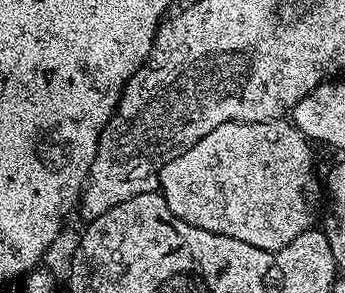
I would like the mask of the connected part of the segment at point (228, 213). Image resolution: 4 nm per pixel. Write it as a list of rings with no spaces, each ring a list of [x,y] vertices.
[[[288,120],[218,124],[214,132],[206,132],[198,144],[181,150],[161,168],[158,190],[170,212],[194,228],[206,228],[206,232],[230,236],[263,250],[286,248],[290,240],[317,225],[316,213],[322,210],[322,182],[316,179],[311,148],[309,139]]]

